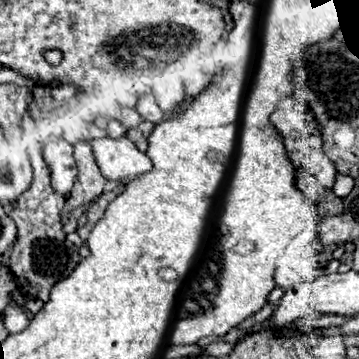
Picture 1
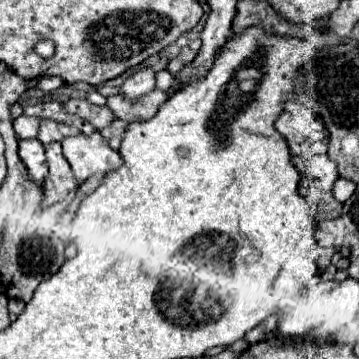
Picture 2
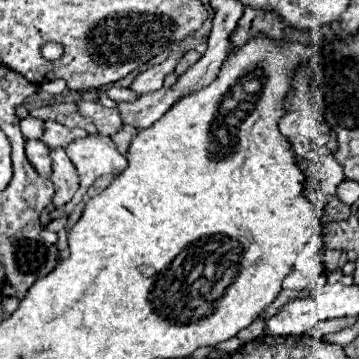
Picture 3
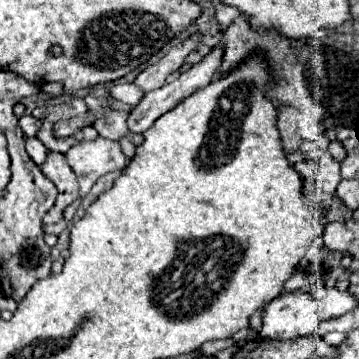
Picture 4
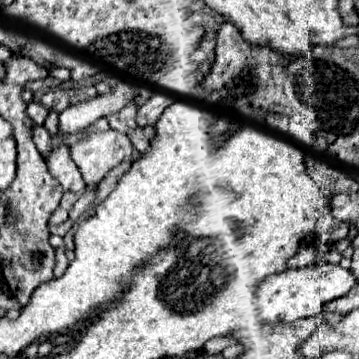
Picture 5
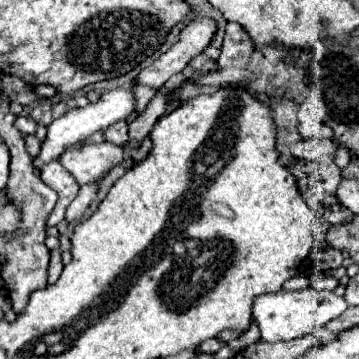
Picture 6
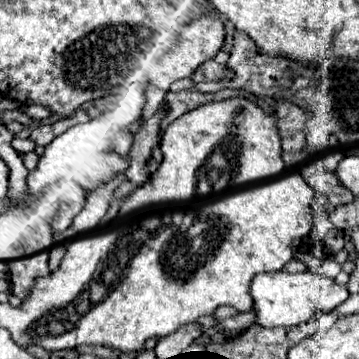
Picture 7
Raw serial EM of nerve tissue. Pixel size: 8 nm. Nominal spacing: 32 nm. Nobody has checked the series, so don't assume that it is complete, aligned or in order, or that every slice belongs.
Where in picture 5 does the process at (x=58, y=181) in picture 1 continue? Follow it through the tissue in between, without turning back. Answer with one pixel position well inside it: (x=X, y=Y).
(x=42, y=137)

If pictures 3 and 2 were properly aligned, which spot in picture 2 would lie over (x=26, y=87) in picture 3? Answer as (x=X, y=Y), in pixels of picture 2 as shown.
(x=20, y=85)

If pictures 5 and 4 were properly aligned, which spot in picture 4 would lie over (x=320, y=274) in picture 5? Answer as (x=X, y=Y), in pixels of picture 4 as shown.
(x=316, y=297)

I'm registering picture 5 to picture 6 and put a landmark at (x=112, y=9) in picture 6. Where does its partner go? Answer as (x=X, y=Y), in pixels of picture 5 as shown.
(x=108, y=33)

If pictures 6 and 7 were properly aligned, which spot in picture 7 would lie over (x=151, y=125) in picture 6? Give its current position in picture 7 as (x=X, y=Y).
(x=157, y=129)

